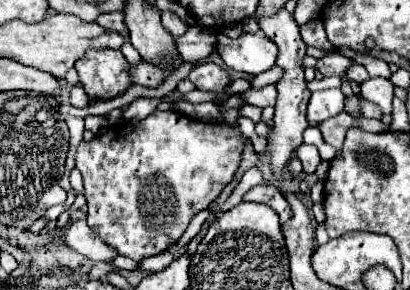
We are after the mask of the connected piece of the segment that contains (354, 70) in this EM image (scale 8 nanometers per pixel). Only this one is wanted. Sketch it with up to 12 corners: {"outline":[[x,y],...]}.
{"outline":[[358,63],[346,71],[350,81],[362,83],[368,79],[368,71]]}

